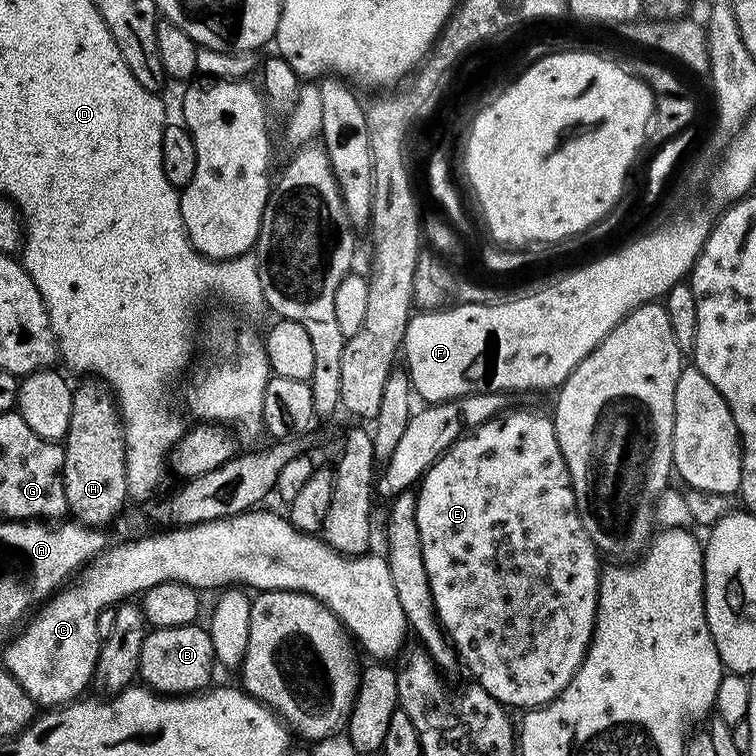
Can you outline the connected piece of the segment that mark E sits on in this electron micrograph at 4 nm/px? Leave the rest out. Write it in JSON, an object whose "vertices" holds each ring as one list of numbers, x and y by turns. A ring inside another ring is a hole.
{"vertices":[[507,412,486,421,482,426,465,431,430,465,418,484,416,520,437,618,452,641,457,657,476,675,473,676,475,683,484,687,497,702,514,710,531,710,555,700,584,661,596,625,602,563,596,544,590,534,586,534,584,520,576,507,576,491,572,488,572,479,558,446,552,416,544,412]]}

